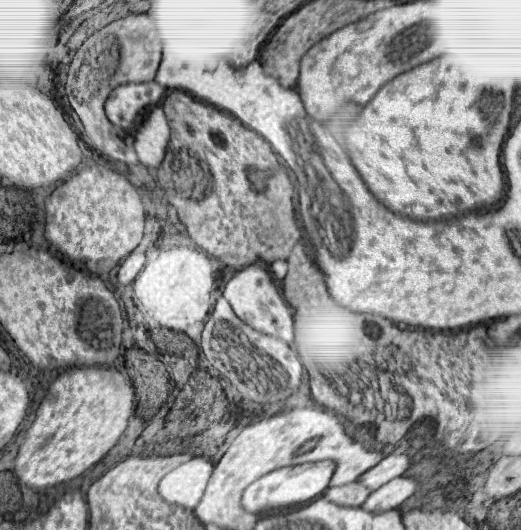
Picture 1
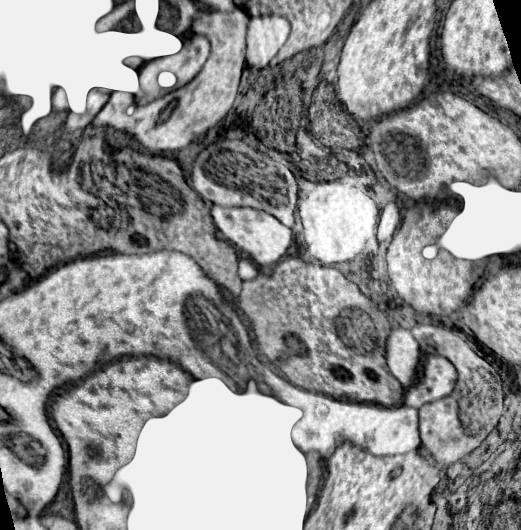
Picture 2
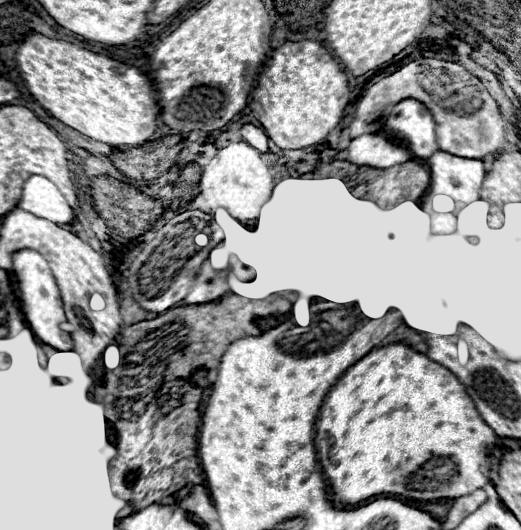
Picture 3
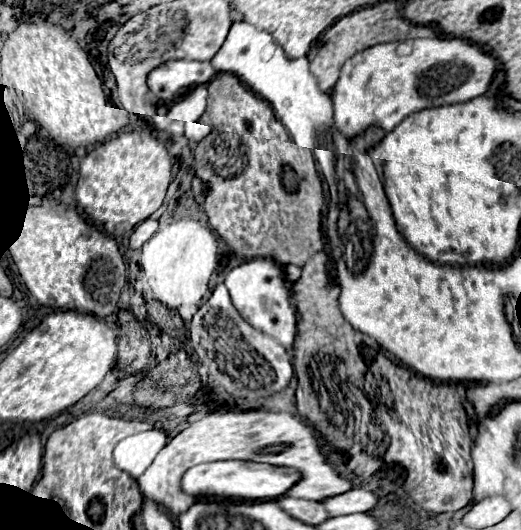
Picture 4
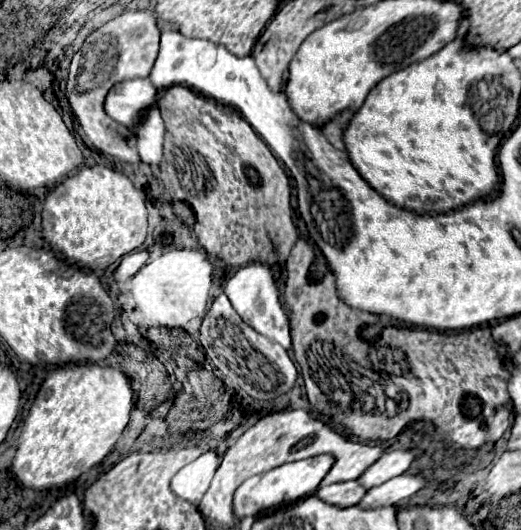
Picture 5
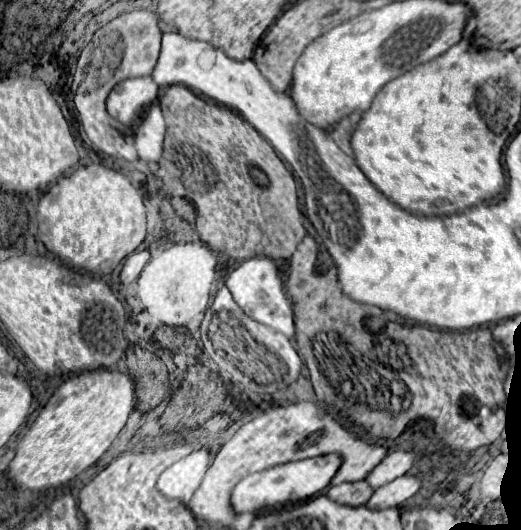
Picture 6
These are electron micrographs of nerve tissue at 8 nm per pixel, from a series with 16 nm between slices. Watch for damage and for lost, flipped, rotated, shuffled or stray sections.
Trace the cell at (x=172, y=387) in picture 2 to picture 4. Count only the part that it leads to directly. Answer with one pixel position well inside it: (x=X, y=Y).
(x=451, y=191)

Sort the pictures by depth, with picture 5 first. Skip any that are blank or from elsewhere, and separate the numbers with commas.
5, 6, 3, 4, 1, 2

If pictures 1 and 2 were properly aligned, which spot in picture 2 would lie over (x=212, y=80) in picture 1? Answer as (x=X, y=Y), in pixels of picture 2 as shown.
(x=363, y=426)

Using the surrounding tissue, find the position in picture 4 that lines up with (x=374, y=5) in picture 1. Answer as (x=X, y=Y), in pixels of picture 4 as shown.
(x=417, y=33)

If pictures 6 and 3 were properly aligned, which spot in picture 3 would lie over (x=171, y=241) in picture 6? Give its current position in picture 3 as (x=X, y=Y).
(x=274, y=175)

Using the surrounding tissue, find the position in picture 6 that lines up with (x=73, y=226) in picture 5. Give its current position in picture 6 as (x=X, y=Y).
(x=71, y=229)

